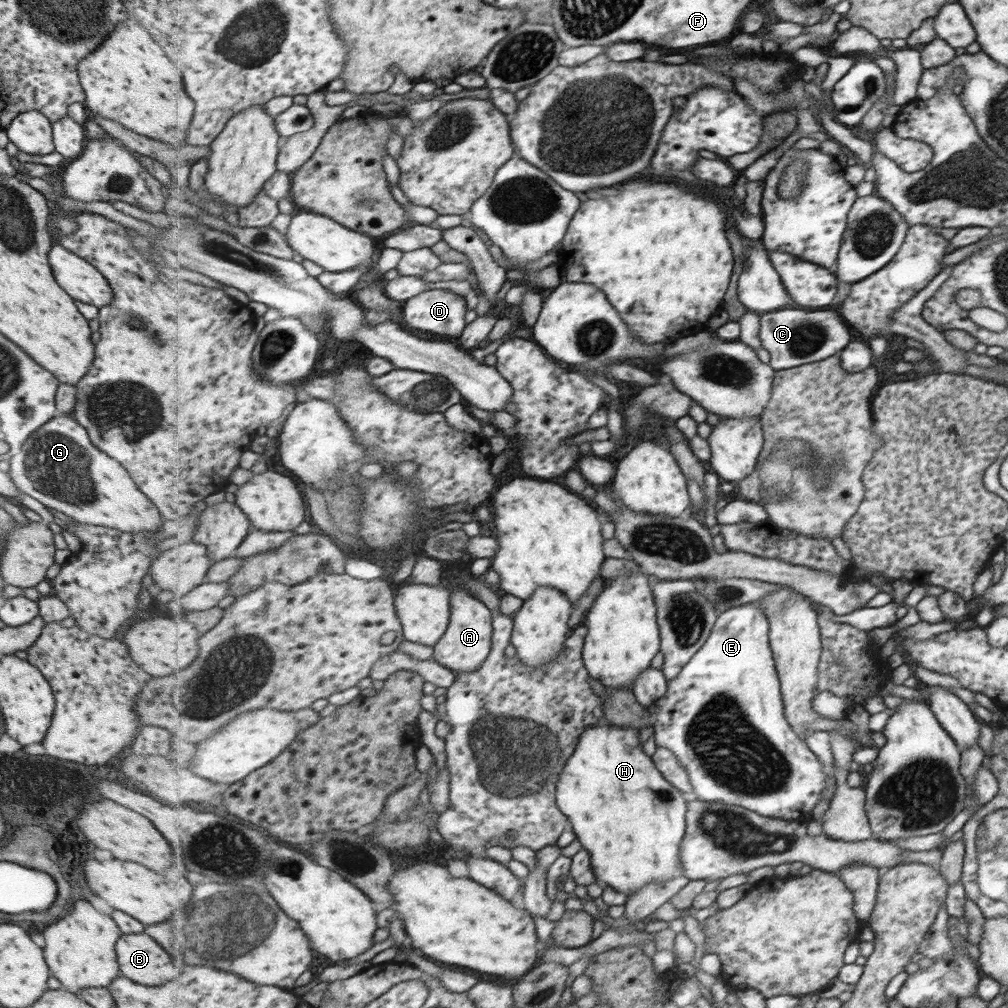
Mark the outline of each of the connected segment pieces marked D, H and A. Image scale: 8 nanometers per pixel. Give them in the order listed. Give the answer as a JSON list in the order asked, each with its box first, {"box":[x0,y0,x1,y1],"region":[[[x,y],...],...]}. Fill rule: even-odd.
[{"box":[402,289,468,339],"region":[[[429,289],[404,301],[402,314],[411,328],[439,336],[459,339],[468,326],[465,298],[446,289]]]},{"box":[556,725,690,896],"region":[[[595,725],[580,736],[576,752],[564,766],[556,784],[556,799],[569,818],[577,840],[591,854],[591,866],[598,884],[633,896],[649,884],[667,884],[683,876],[681,855],[688,834],[687,808],[690,797],[675,788],[656,767],[641,746],[639,729],[619,725]]]},{"box":[433,583,494,674],"region":[[[448,583],[452,601],[452,619],[443,638],[436,644],[433,657],[456,674],[470,673],[483,667],[492,651],[494,622],[493,610],[469,589]]]}]

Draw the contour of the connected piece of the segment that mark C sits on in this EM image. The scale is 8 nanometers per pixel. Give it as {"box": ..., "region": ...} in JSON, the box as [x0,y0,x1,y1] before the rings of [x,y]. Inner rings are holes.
{"box":[759,308,851,371],"region":[[[788,308],[761,313],[761,316],[759,338],[762,347],[770,354],[769,364],[776,371],[796,368],[809,362],[821,362],[829,356],[835,356],[851,340],[849,328],[833,310],[813,312],[808,308]],[[803,338],[807,338],[807,342]]]}

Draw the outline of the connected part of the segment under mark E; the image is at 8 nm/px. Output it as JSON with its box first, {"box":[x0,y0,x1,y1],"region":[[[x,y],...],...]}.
{"box":[645,602,827,822],"region":[[[758,602],[745,603],[741,606],[726,610],[720,613],[720,619],[717,620],[716,627],[713,628],[712,634],[709,635],[708,642],[697,651],[697,654],[684,666],[684,670],[673,680],[668,681],[668,689],[665,697],[661,697],[656,705],[648,708],[645,726],[651,726],[654,729],[653,736],[657,747],[670,748],[681,764],[688,768],[693,783],[693,798],[697,798],[706,803],[725,803],[736,804],[743,808],[748,808],[753,812],[761,813],[775,819],[784,819],[789,821],[809,822],[813,819],[812,814],[815,806],[819,804],[821,795],[825,786],[827,786],[827,776],[823,772],[823,766],[819,762],[819,756],[809,750],[809,746],[800,737],[796,729],[789,724],[785,712],[784,695],[780,683],[780,675],[776,669],[776,660],[772,653],[770,644],[770,623],[765,616],[763,607]]]}

